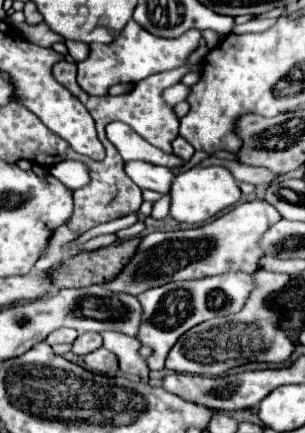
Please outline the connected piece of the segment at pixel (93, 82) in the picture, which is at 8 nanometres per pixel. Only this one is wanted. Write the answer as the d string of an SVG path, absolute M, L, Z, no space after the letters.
M130 20L124 26L122 34L118 34L118 38L110 42L110 46L100 46L96 42L94 46L90 46L90 56L78 64L78 84L86 92L98 94L98 96L106 94L108 88L118 82L136 84L136 80L144 80L156 72L172 70L176 66L186 64L188 54L198 48L198 40L200 40L198 30L188 30L186 34L182 34L182 38L170 38L170 40L156 38L154 34L148 34L148 30L142 30L140 24Z

